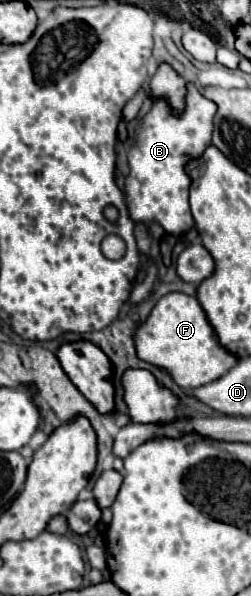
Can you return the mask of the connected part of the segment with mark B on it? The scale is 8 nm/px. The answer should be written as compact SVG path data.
M187 83L185 109L181 115L173 115L165 99L155 99L149 113L139 119L135 143L127 151L129 175L125 179L125 205L133 223L151 225L157 221L169 235L187 233L195 225L189 209L191 177L185 167L189 161L199 159L211 145L215 113L217 105L203 97L197 85Z

